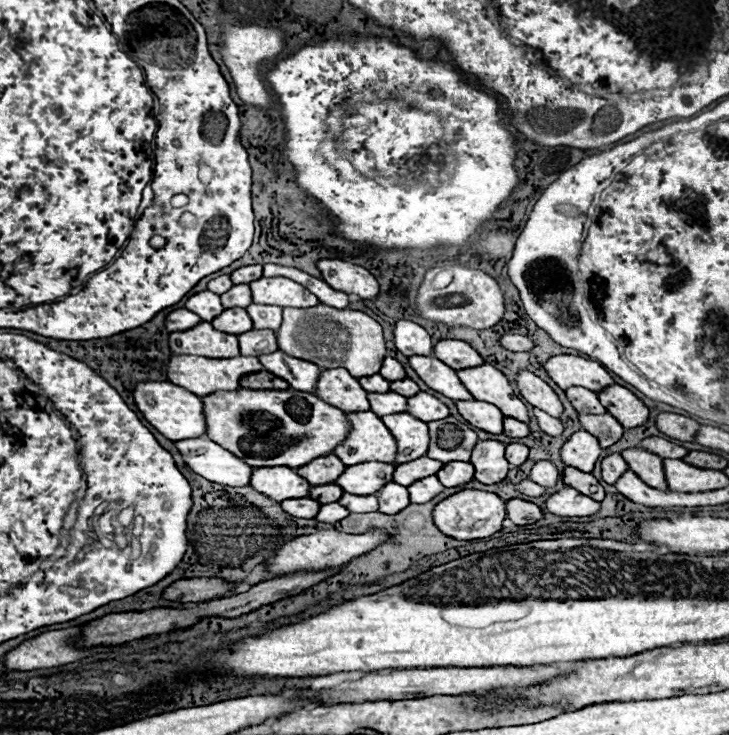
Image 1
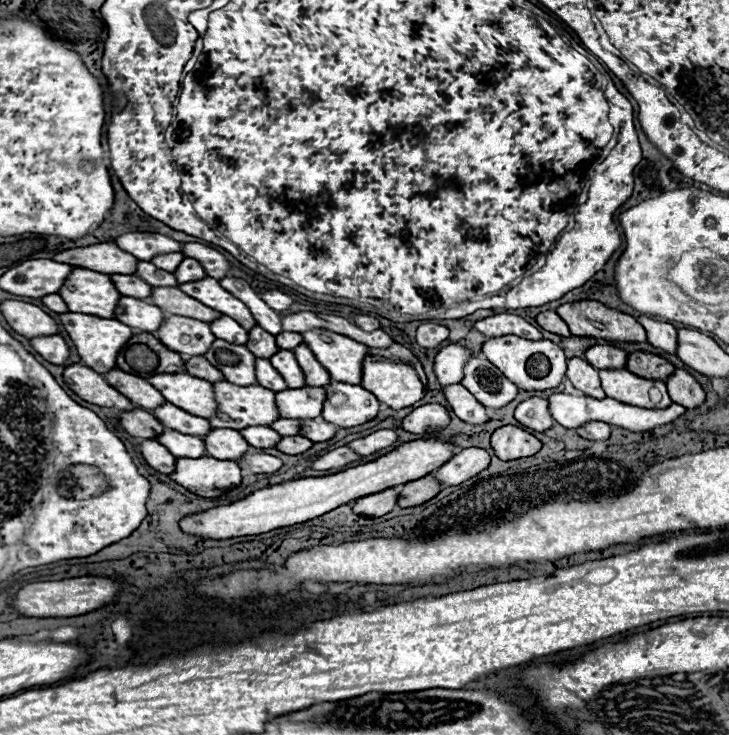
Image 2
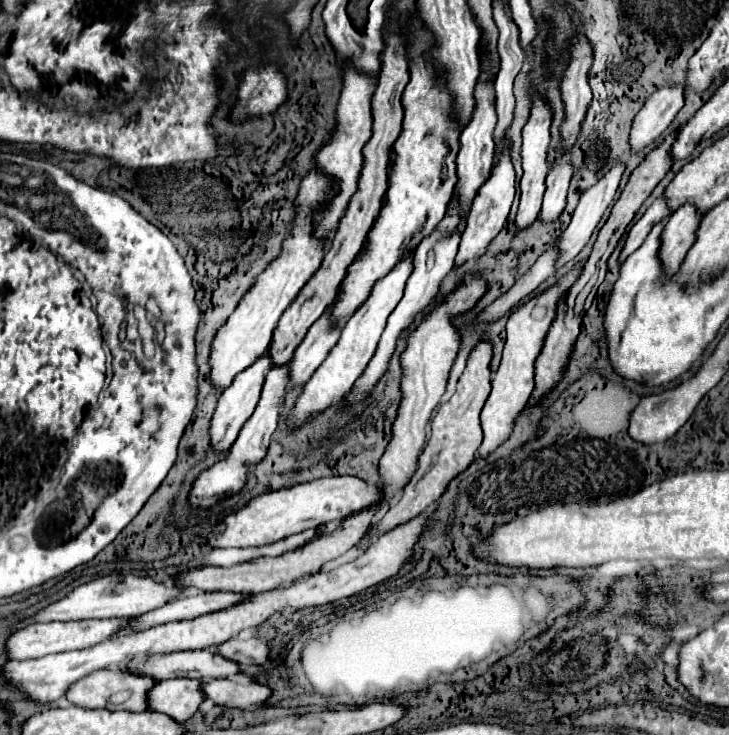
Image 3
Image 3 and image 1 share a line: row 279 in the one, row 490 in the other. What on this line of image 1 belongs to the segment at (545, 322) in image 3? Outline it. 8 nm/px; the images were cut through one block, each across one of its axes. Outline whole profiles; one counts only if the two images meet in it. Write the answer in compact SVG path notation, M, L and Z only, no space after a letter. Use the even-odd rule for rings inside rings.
M564 488L546 500L546 510L556 516L592 516L600 510L600 502L576 492L574 488Z

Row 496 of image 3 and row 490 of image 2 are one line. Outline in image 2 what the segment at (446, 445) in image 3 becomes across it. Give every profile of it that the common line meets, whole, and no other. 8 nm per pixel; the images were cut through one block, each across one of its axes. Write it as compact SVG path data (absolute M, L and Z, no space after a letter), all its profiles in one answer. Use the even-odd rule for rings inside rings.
M432 474L424 476L420 480L412 480L412 482L404 484L404 488L398 496L398 506L408 508L408 506L414 506L414 504L422 504L422 502L434 498L440 490L442 488L440 488L438 480L434 480Z

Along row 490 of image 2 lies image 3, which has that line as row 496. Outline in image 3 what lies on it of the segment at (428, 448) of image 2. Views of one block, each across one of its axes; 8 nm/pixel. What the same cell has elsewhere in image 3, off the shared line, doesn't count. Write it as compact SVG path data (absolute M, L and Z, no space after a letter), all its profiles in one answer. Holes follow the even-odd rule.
M324 476L292 488L282 488L274 492L264 492L252 498L240 510L224 518L226 530L206 532L206 544L212 548L262 548L274 542L280 542L292 534L298 534L308 528L318 528L332 520L344 520L352 512L376 504L382 496L378 484L368 484L354 476Z

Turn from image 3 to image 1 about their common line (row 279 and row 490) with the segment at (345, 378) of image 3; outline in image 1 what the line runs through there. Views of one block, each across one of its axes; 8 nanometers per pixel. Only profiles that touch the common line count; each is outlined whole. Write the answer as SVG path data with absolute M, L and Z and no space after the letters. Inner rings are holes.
M392 482L386 488L382 488L382 492L378 494L378 502L380 502L380 512L400 512L410 504L408 488Z

